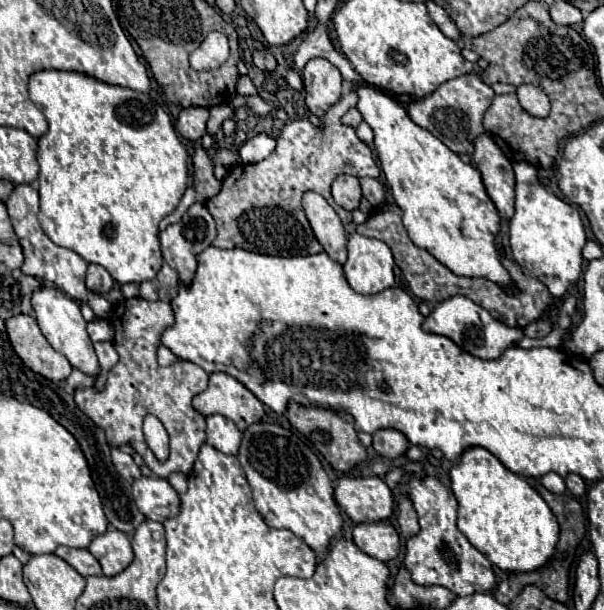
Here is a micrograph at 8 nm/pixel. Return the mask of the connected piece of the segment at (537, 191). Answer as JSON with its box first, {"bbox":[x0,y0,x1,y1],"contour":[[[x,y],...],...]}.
{"bbox":[509,177,587,297],"contour":[[[523,177],[517,179],[517,187],[515,187],[515,215],[509,221],[509,245],[511,245],[511,253],[513,259],[523,267],[525,273],[531,273],[533,277],[537,277],[549,291],[553,297],[563,297],[567,293],[569,287],[573,287],[579,277],[581,277],[581,249],[587,243],[585,237],[585,227],[579,215],[579,209],[571,203],[565,203],[563,199],[557,199],[555,195],[547,193],[539,183],[523,183]]]}

